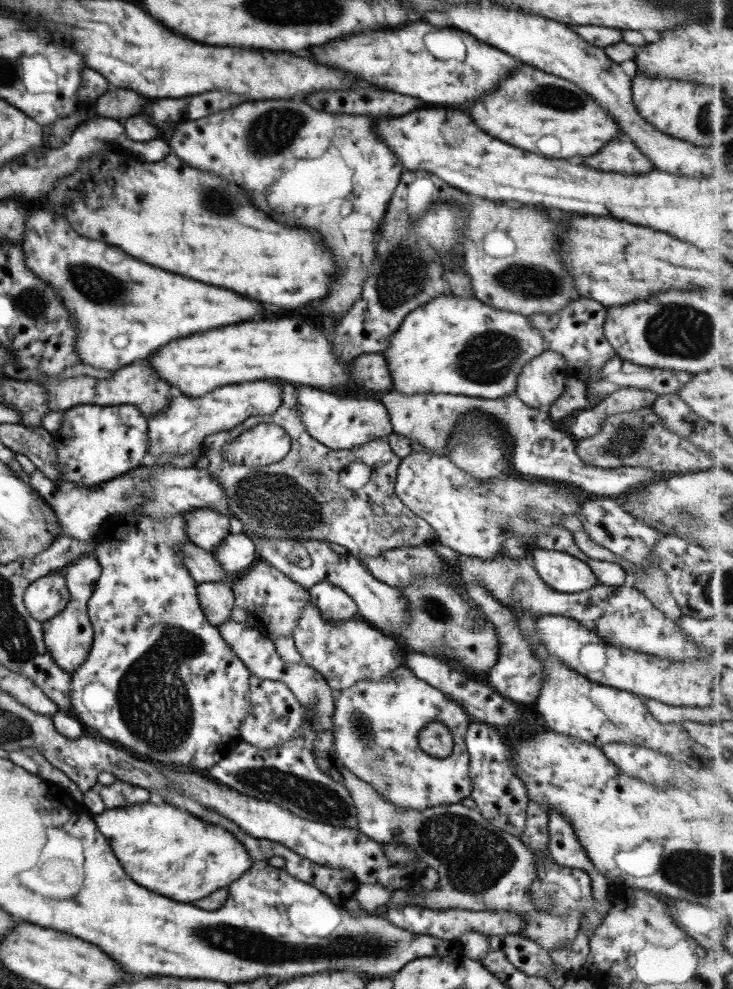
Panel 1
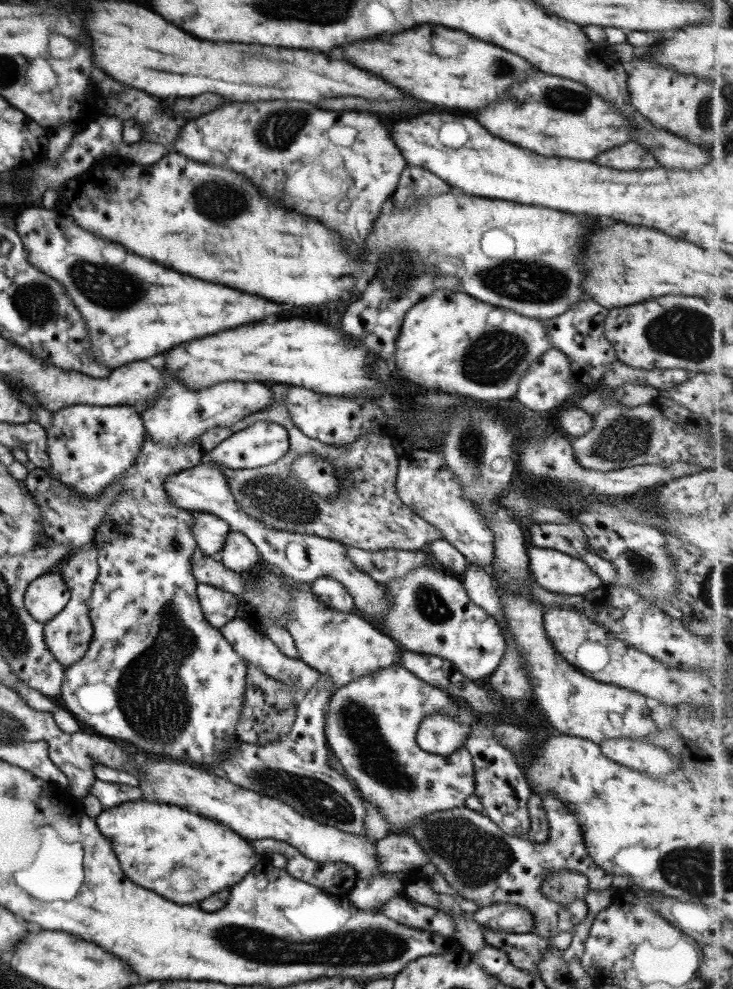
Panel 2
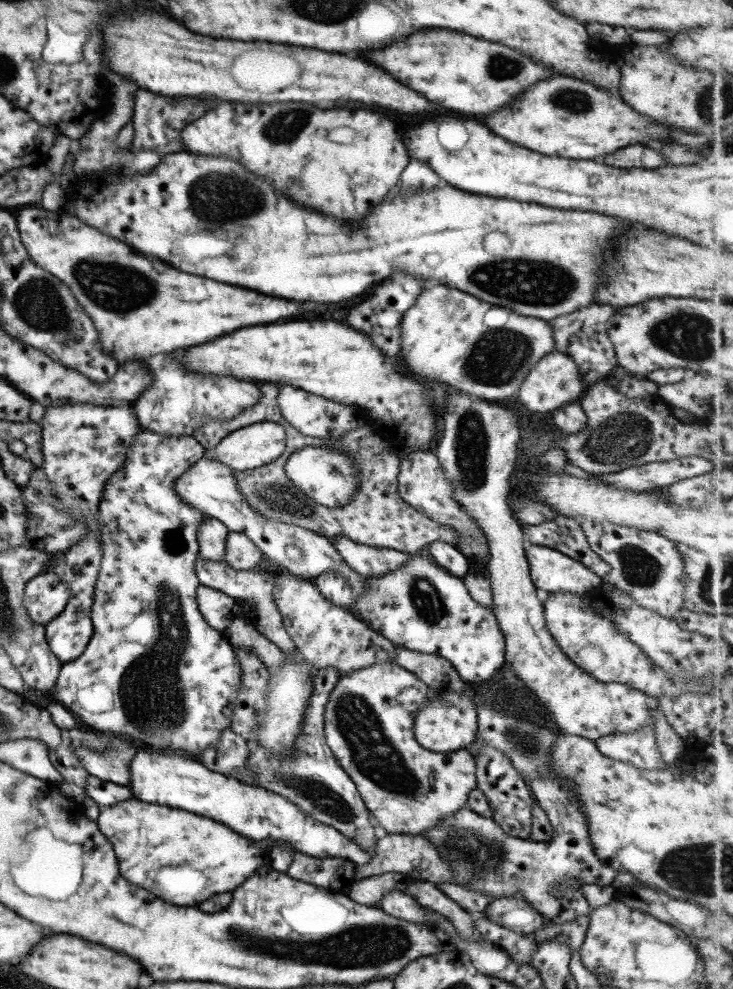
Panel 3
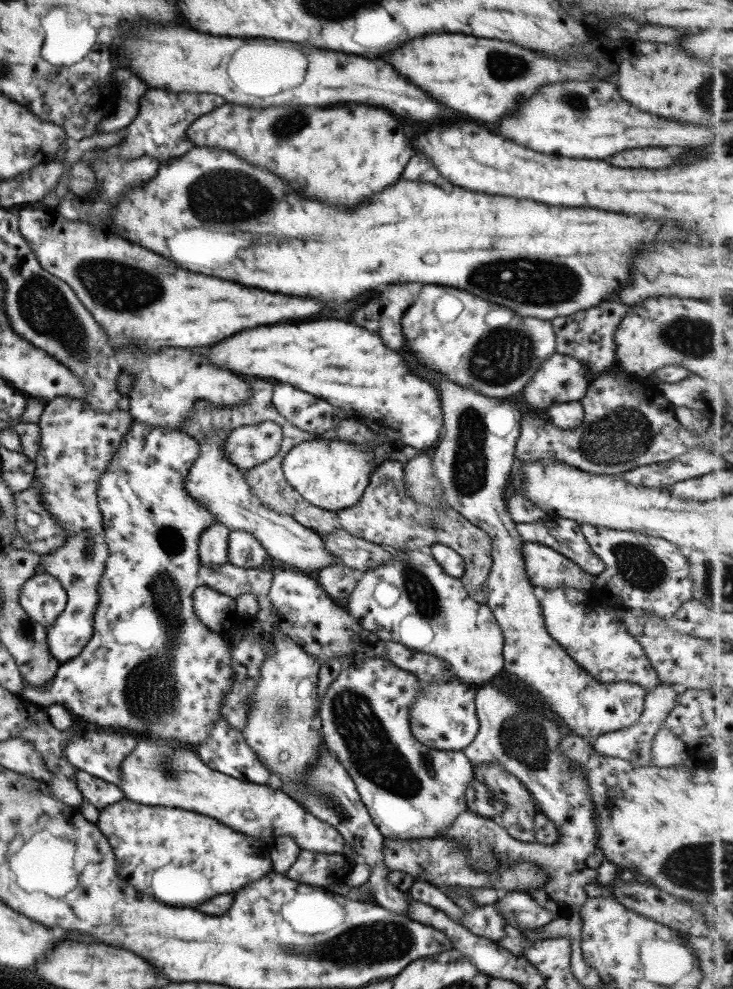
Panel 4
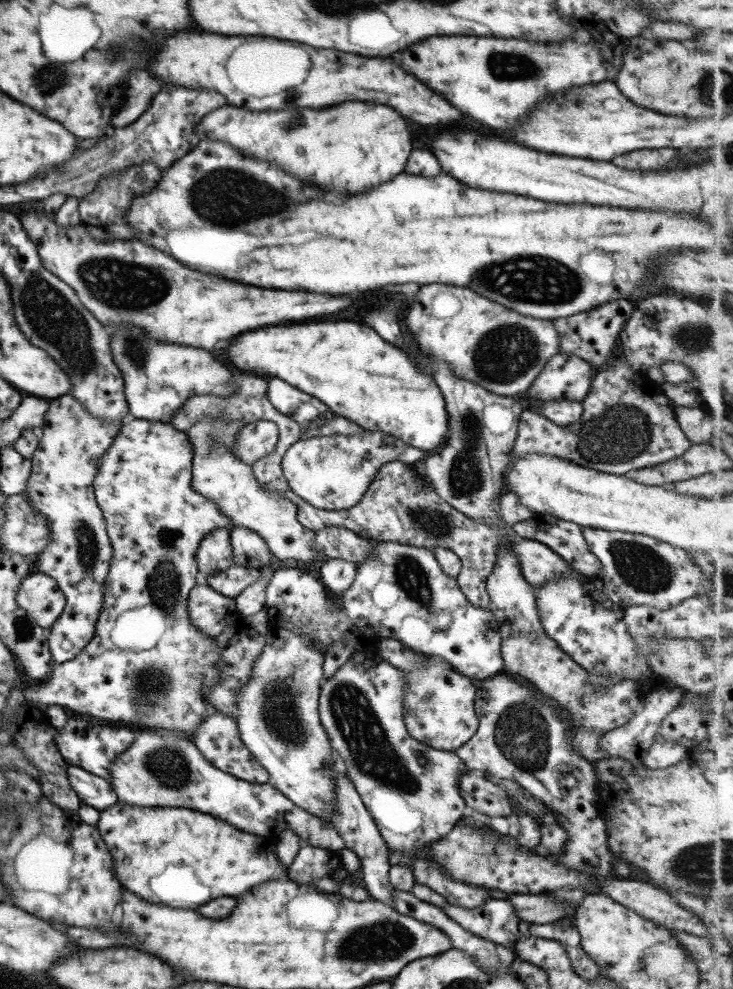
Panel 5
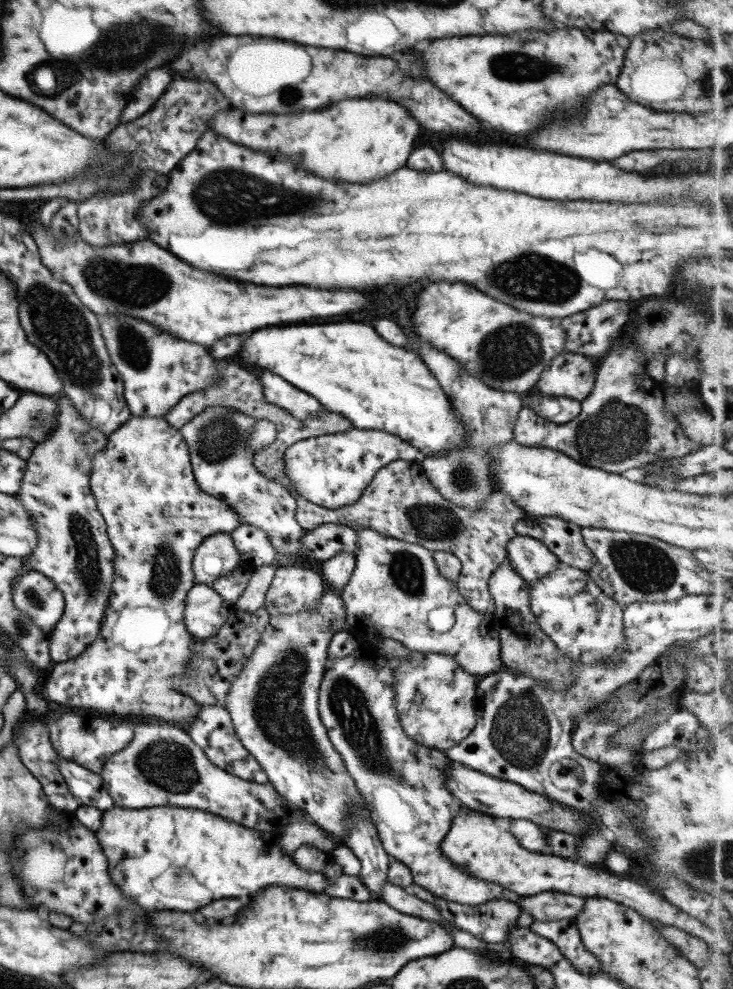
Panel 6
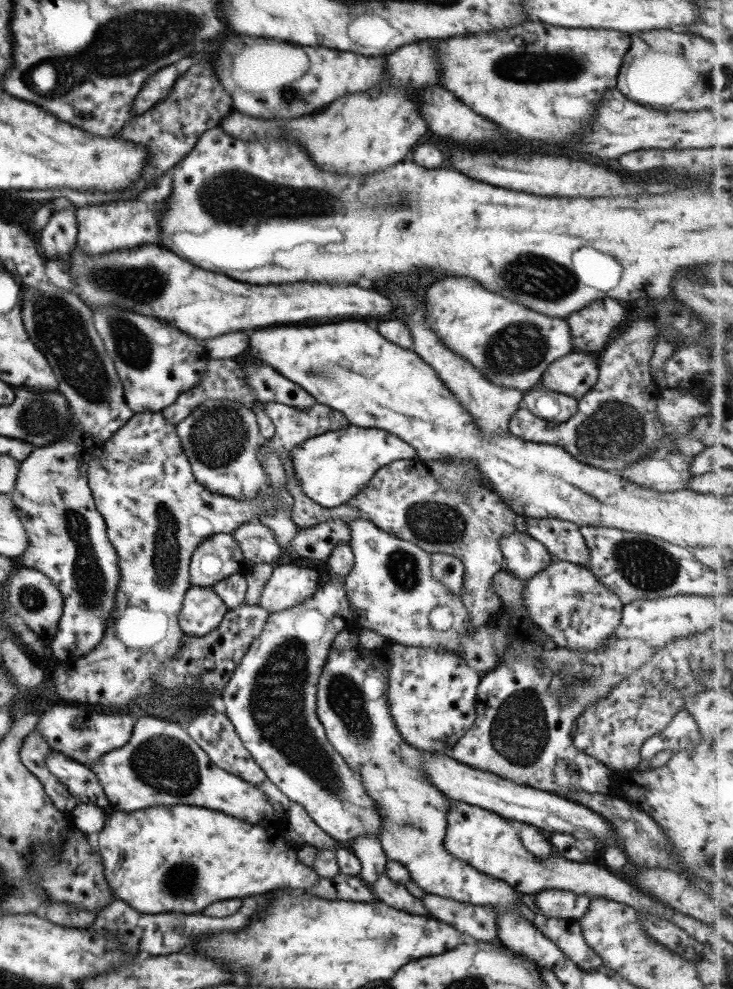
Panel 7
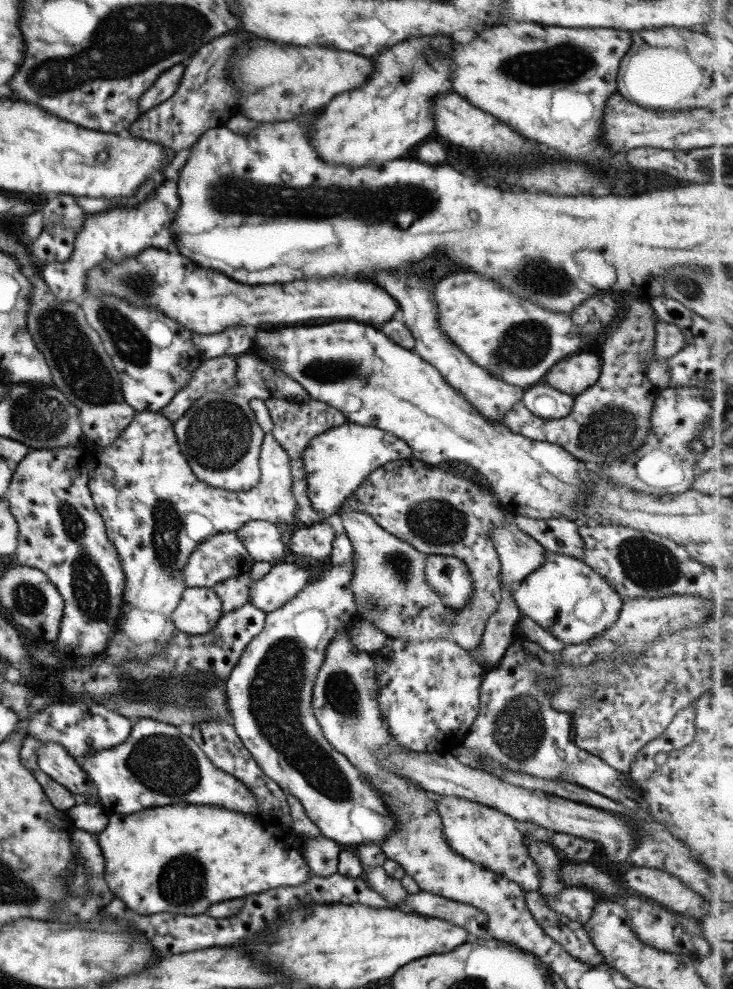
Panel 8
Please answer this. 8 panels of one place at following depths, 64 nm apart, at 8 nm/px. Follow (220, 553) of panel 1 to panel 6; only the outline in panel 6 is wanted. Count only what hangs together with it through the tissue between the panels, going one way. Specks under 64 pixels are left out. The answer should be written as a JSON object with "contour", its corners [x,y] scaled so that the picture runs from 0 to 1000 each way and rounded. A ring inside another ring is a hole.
{"contour":[[[327,530],[312,541],[327,562],[326,568],[338,568],[345,574],[372,568],[375,555],[357,536],[338,530]]]}

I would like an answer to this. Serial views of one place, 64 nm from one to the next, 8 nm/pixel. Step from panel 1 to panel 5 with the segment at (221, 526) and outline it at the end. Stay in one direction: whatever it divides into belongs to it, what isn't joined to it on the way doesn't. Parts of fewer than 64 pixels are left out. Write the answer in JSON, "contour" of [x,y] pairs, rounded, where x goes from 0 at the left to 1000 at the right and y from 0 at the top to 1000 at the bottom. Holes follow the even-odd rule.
{"contour":[[[295,534],[271,547],[266,559],[269,578],[280,584],[291,582],[291,578],[307,578],[311,572],[319,570],[312,537],[308,534]]]}

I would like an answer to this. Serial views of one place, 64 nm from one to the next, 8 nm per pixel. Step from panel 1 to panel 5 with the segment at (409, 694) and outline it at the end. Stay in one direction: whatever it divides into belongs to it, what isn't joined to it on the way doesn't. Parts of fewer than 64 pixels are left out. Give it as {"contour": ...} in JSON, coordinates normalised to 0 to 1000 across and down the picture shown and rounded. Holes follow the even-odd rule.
{"contour":[[[497,657],[483,658],[453,684],[437,691],[434,725],[467,780],[506,824],[528,859],[559,866],[566,893],[584,896],[611,914],[645,918],[667,909],[663,902],[670,898],[615,890],[606,878],[581,861],[585,853],[604,847],[632,823],[634,814],[623,796],[626,786],[637,777],[623,763],[591,758],[558,744],[548,725],[551,696],[554,684],[548,677],[525,669],[514,660],[503,662]]]}

